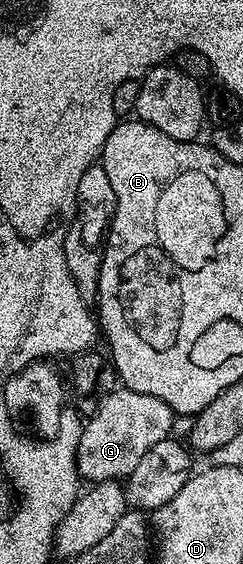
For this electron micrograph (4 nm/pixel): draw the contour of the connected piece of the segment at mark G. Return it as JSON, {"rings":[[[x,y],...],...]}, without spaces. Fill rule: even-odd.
{"rings":[[[123,386],[117,387],[116,391],[106,394],[106,398],[100,400],[98,410],[93,416],[87,417],[80,433],[80,445],[76,448],[76,470],[81,477],[88,482],[99,482],[101,480],[116,480],[127,478],[142,462],[146,450],[150,446],[158,446],[158,442],[169,439],[173,435],[172,420],[174,413],[162,398],[154,398],[150,394],[138,394],[134,390]]]}

